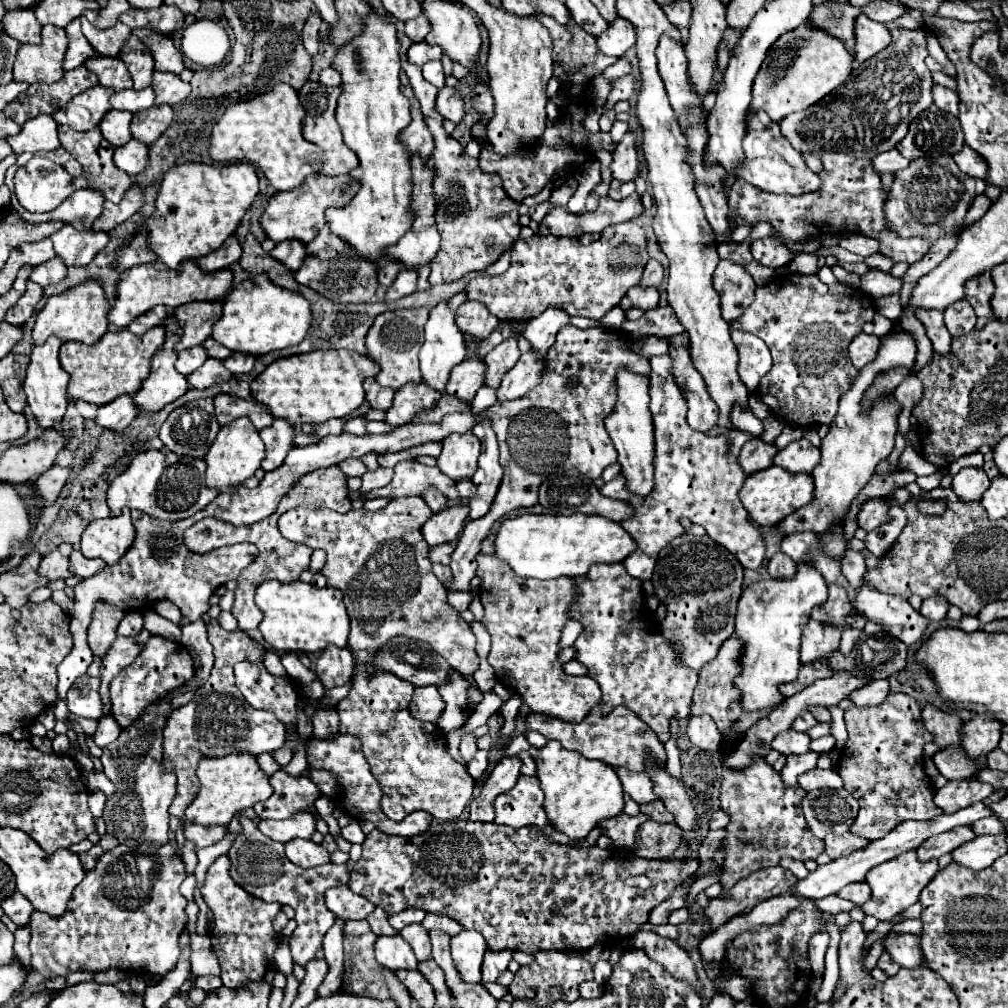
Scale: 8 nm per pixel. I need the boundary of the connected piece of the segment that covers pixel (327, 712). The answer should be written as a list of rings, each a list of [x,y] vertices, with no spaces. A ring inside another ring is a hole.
[[[336,705],[316,709],[316,713],[312,717],[312,725],[314,725],[314,737],[318,737],[318,739],[328,739],[330,735],[338,735],[340,719],[338,719]]]

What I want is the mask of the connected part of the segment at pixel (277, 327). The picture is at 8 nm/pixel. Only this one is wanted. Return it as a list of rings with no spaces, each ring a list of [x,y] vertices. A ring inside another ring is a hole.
[[[254,275],[234,287],[222,307],[222,317],[212,327],[212,339],[228,347],[232,353],[266,355],[276,349],[298,345],[310,327],[310,303],[292,291],[278,289],[266,275]]]

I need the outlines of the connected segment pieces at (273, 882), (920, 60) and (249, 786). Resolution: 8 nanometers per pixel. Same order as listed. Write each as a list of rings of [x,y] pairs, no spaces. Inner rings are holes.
[[[254,825],[250,827],[250,833],[244,829],[236,837],[234,845],[228,851],[230,861],[232,861],[230,875],[250,895],[256,895],[264,901],[276,901],[280,905],[290,905],[296,911],[296,917],[294,917],[296,929],[290,937],[290,951],[292,951],[294,963],[304,967],[308,961],[312,961],[316,957],[316,951],[322,947],[322,939],[324,939],[326,931],[332,927],[332,923],[336,919],[334,913],[324,905],[324,891],[330,887],[346,885],[350,879],[350,871],[346,869],[346,863],[342,863],[342,865],[326,863],[320,867],[302,869],[286,859],[282,843],[272,841],[270,837],[264,837],[264,835],[252,837],[252,829],[256,831]]]
[[[892,29],[892,43],[880,55],[866,63],[854,65],[850,77],[838,91],[832,91],[806,111],[788,115],[780,127],[784,137],[796,151],[824,153],[844,151],[874,159],[876,155],[894,149],[906,135],[908,125],[932,105],[932,75],[924,63],[928,57],[924,31]]]
[[[230,753],[226,757],[202,759],[198,765],[198,779],[202,785],[200,793],[186,809],[186,819],[198,825],[228,825],[240,809],[248,809],[258,801],[266,801],[274,793],[270,775],[260,769],[256,757],[250,753]]]

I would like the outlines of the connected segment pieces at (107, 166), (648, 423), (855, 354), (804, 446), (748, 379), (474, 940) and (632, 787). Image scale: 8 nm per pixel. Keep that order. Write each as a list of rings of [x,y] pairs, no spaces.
[[[60,125],[60,141],[62,141],[62,147],[66,151],[70,151],[74,155],[74,159],[78,159],[78,163],[82,165],[82,171],[84,171],[84,177],[82,177],[82,185],[90,187],[90,189],[96,189],[104,195],[106,201],[112,201],[112,203],[118,203],[124,193],[134,185],[132,177],[126,175],[124,171],[120,171],[114,161],[112,161],[112,151],[114,147],[110,147],[110,143],[106,143],[106,139],[102,139],[102,133],[98,129],[90,129],[90,131],[74,131],[70,127],[62,127]]]
[[[620,367],[616,373],[616,385],[618,385],[618,401],[614,411],[604,419],[604,425],[618,451],[618,463],[622,465],[622,475],[628,481],[628,491],[644,497],[652,491],[654,485],[654,467],[652,467],[654,437],[652,437],[652,413],[648,409],[650,379],[648,375],[638,375],[628,367]]]
[[[868,333],[856,335],[848,347],[848,353],[850,353],[854,367],[862,369],[866,363],[874,361],[878,345],[880,345],[880,339],[876,335],[868,335]]]
[[[798,439],[780,449],[774,457],[774,465],[790,473],[810,473],[820,459],[820,449],[816,449],[808,439]]]
[[[732,331],[732,341],[734,341],[734,345],[740,353],[738,373],[740,373],[742,381],[746,383],[748,391],[754,391],[758,387],[758,381],[772,367],[770,351],[768,351],[766,343],[762,343],[762,339],[758,339],[756,335],[746,335],[746,333],[740,333],[740,331]]]
[[[464,929],[462,933],[454,935],[450,941],[452,947],[452,959],[462,975],[462,979],[470,981],[470,983],[480,983],[482,973],[482,959],[484,953],[488,951],[488,945],[482,937],[482,933],[474,931],[474,929]]]
[[[616,767],[616,775],[622,783],[624,793],[628,793],[638,805],[642,803],[650,803],[656,799],[654,793],[654,783],[650,779],[650,775],[634,775],[632,771],[626,771],[624,767]]]

